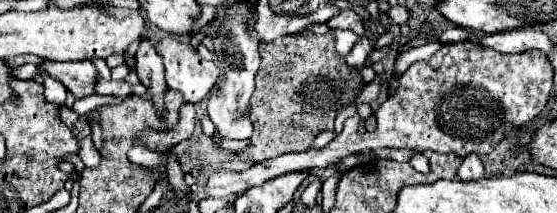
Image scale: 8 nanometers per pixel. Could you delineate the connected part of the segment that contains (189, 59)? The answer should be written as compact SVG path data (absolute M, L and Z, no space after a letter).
M162 37L156 49L164 59L170 89L180 91L188 103L200 103L210 95L220 79L220 69L214 61L202 59L186 39Z

